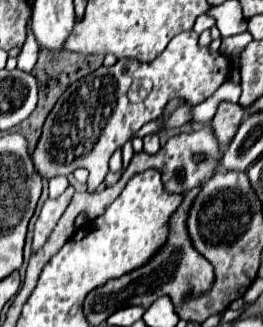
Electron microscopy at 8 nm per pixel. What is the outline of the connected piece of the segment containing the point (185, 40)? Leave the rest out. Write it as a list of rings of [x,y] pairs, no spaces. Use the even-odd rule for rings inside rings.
[[[185,31],[175,35],[169,41],[167,49],[153,61],[141,63],[133,59],[119,59],[115,67],[99,67],[87,77],[81,77],[59,97],[55,107],[45,119],[41,137],[33,151],[33,163],[37,173],[45,179],[53,179],[57,175],[71,175],[75,169],[85,167],[89,171],[87,191],[95,191],[97,185],[105,179],[109,171],[109,157],[113,151],[121,149],[131,137],[151,119],[159,117],[173,97],[185,97],[187,105],[177,109],[167,127],[179,127],[189,121],[189,107],[201,103],[209,95],[217,91],[217,87],[227,81],[231,73],[229,57],[217,53],[209,53],[209,49],[201,49],[197,45],[197,33]],[[137,79],[151,79],[153,87],[149,95],[133,103],[129,99],[129,89]]]

